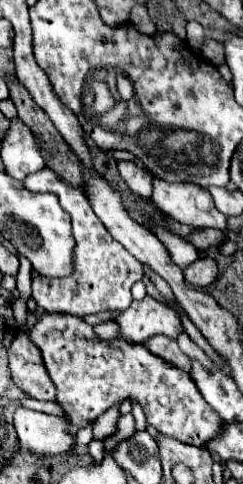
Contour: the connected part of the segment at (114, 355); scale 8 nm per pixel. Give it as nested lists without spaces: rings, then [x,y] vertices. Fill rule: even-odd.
[[[44,313],[28,331],[28,337],[42,351],[46,371],[56,385],[56,401],[78,429],[86,427],[114,403],[136,399],[144,407],[150,425],[182,443],[202,447],[220,433],[222,419],[204,403],[188,373],[152,355],[144,345],[126,343],[124,339],[104,341],[84,319],[52,313]]]

